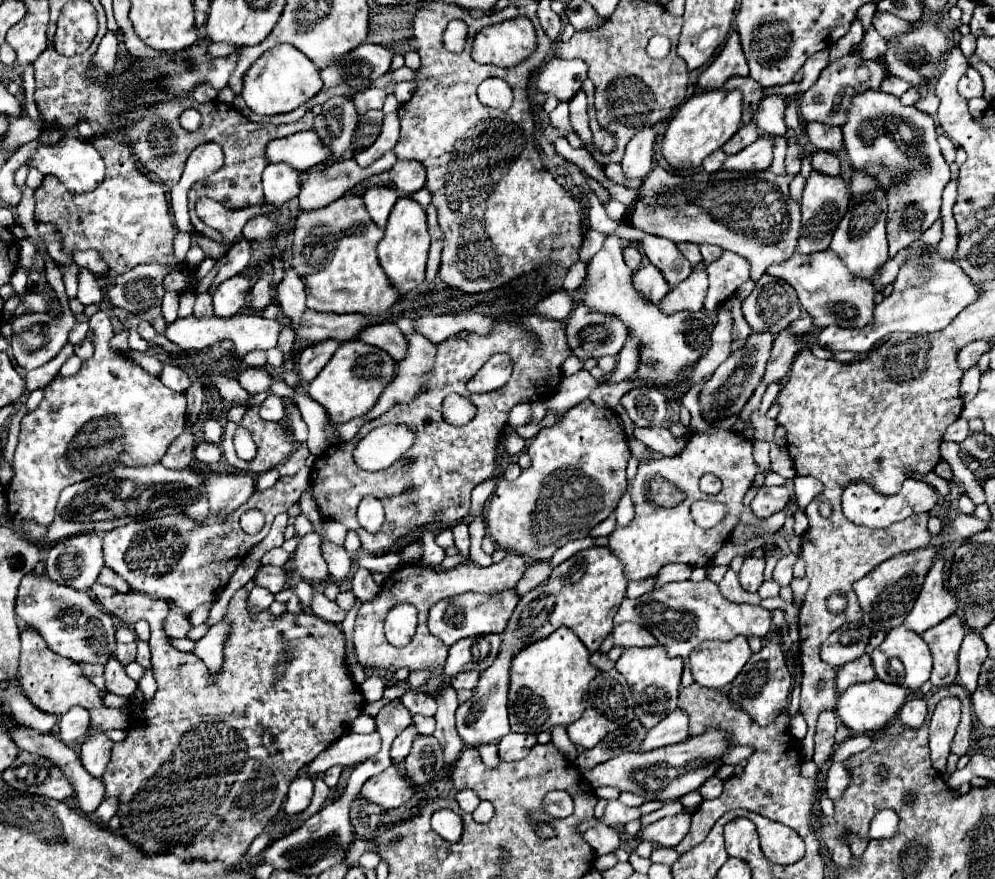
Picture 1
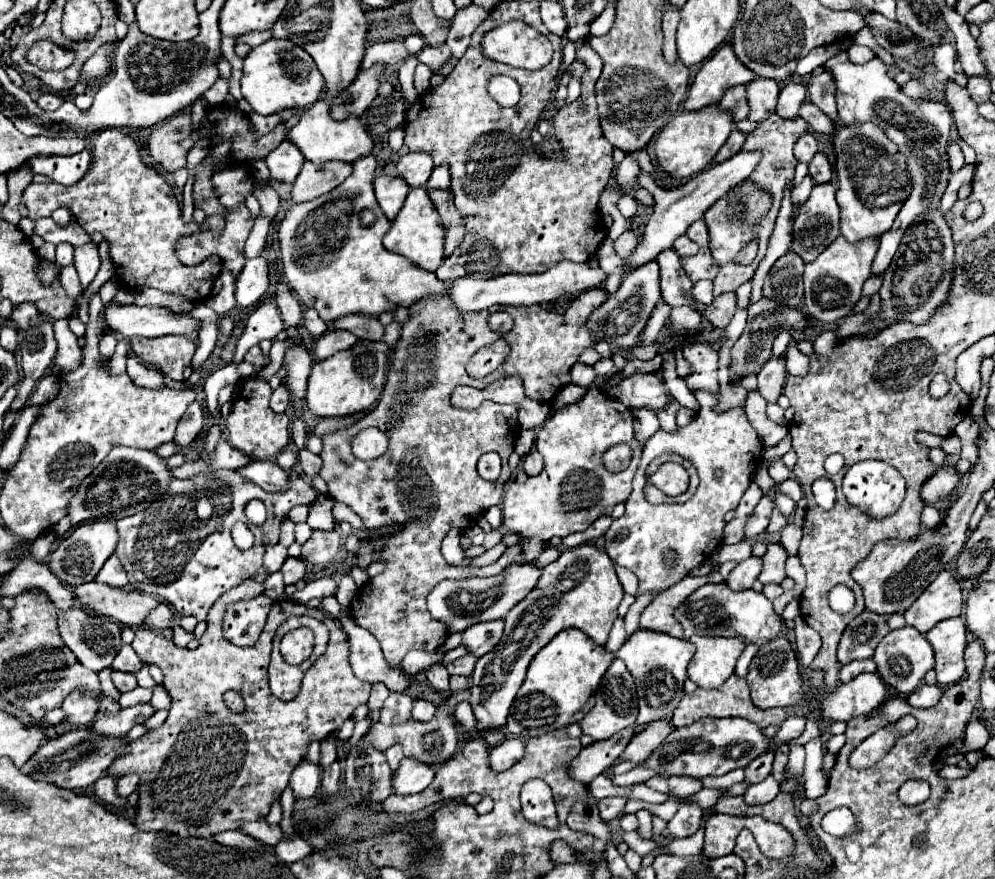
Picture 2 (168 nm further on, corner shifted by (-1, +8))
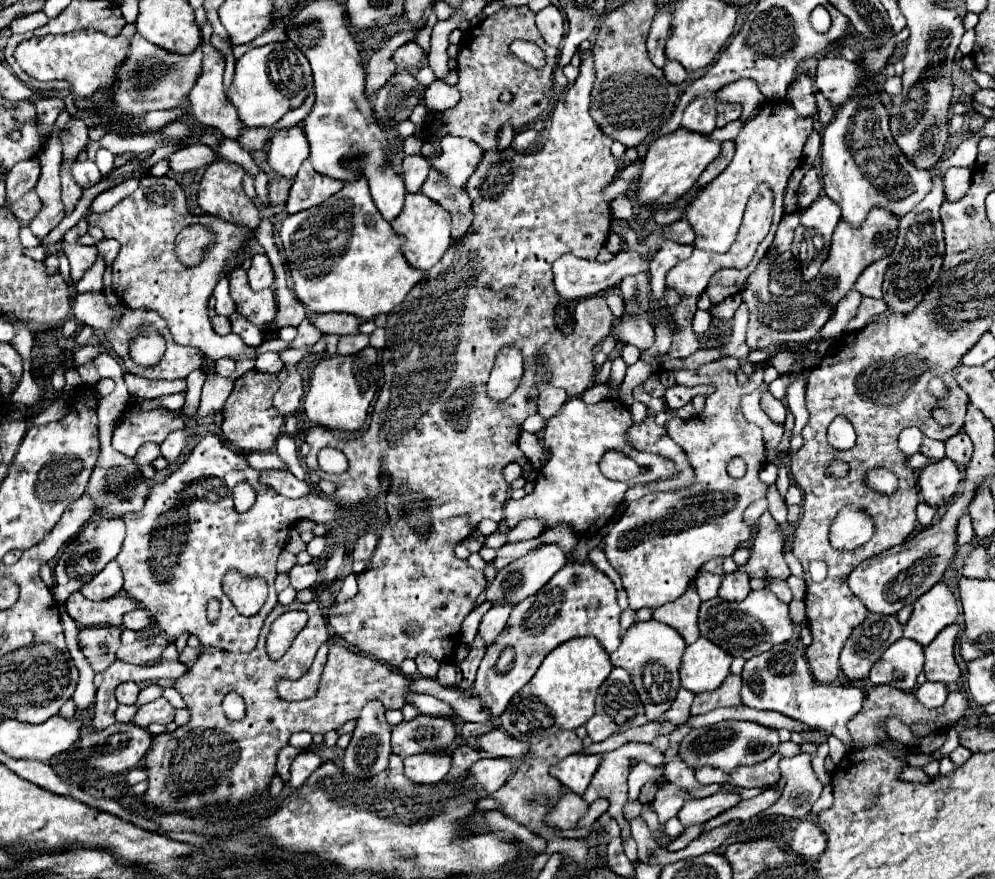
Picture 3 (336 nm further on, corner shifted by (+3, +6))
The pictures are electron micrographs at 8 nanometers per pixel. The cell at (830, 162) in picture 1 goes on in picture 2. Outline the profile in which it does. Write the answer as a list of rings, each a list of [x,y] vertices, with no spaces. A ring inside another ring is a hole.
[[[818,152],[812,162],[810,162],[810,176],[814,180],[814,184],[822,184],[822,182],[830,182],[832,180],[832,168],[830,168],[830,162],[828,158]]]

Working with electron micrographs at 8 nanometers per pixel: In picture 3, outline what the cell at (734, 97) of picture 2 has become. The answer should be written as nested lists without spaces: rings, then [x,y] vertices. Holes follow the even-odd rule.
[[[720,102],[720,104],[718,104],[718,108],[716,108],[716,112],[718,112],[716,126],[718,126],[718,128],[722,128],[724,124],[728,124],[728,122],[732,122],[732,120],[740,120],[740,112],[742,112],[742,108],[740,108],[740,104]]]

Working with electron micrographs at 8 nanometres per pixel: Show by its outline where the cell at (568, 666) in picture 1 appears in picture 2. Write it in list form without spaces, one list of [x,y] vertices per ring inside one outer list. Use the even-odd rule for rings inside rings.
[[[570,628],[562,630],[544,650],[540,650],[530,668],[522,688],[516,694],[514,706],[506,728],[518,738],[532,738],[546,734],[548,730],[564,728],[572,722],[580,722],[584,714],[594,706],[592,696],[596,694],[602,676],[610,668],[614,654],[604,646],[598,646],[584,632]]]

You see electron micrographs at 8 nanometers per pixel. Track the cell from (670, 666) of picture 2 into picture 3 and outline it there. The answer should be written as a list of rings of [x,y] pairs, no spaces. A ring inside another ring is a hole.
[[[648,620],[648,622],[634,622],[622,636],[622,644],[616,652],[610,654],[610,660],[614,666],[622,666],[632,676],[634,688],[644,704],[646,720],[660,718],[674,702],[680,678],[678,678],[678,664],[682,662],[682,654],[686,650],[686,642],[678,636],[676,630],[670,626]]]

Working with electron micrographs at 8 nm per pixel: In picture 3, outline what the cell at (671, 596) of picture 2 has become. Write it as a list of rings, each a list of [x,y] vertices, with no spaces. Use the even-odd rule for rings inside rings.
[[[690,584],[688,590],[678,600],[656,608],[652,614],[652,620],[668,624],[676,632],[680,632],[680,636],[686,640],[686,644],[692,644],[700,636],[698,624],[696,624],[698,622],[698,606],[700,606],[700,596],[696,592],[696,586]]]

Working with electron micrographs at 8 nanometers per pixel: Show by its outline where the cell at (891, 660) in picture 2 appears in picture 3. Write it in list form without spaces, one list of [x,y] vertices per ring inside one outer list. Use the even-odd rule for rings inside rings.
[[[908,638],[890,644],[882,658],[872,666],[868,680],[872,684],[888,684],[904,692],[916,688],[916,678],[924,666],[924,648]]]

